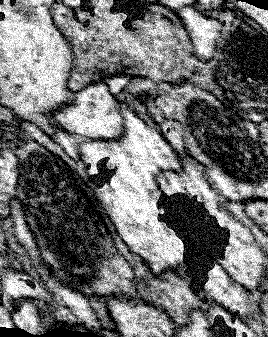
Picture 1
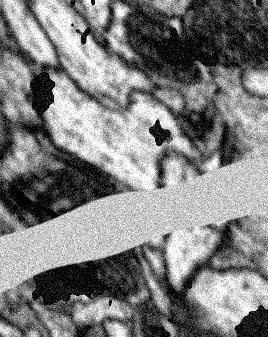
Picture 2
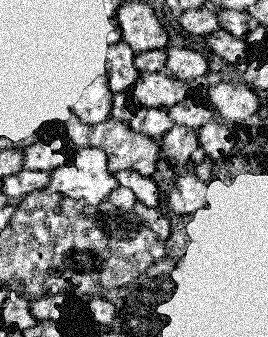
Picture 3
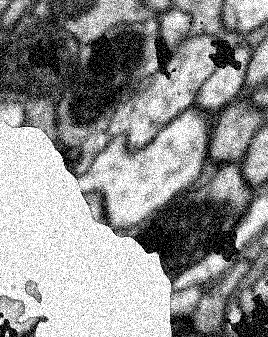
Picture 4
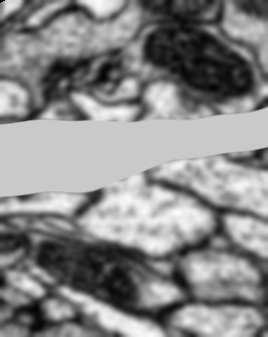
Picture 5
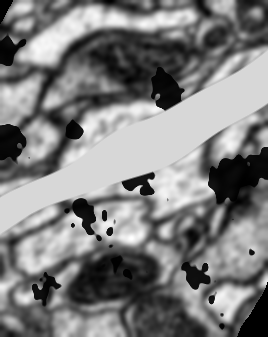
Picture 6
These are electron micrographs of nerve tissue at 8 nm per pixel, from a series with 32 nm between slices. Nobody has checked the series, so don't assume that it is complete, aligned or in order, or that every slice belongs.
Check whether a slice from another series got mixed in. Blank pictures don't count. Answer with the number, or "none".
3

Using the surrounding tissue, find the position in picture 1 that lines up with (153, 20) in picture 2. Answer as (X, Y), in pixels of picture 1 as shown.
(256, 156)

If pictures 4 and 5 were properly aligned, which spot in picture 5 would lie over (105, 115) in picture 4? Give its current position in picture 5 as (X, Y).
(160, 71)

